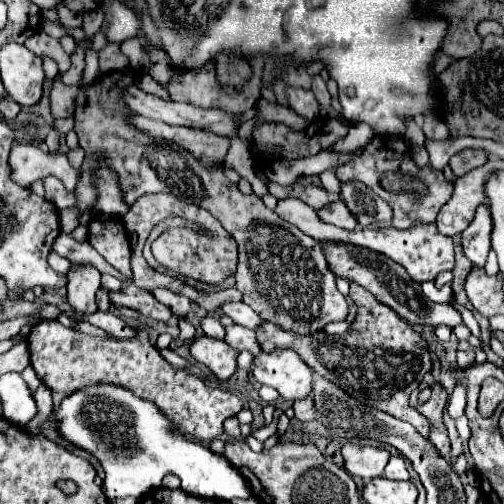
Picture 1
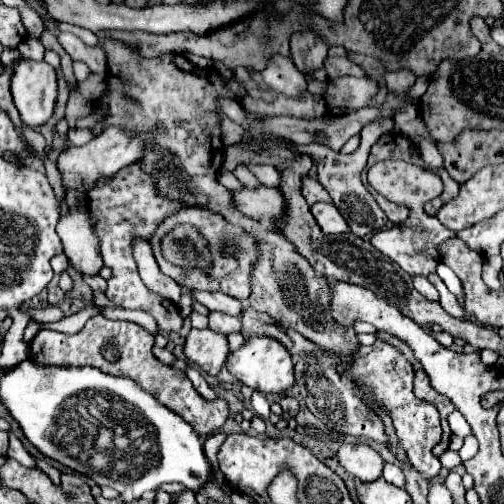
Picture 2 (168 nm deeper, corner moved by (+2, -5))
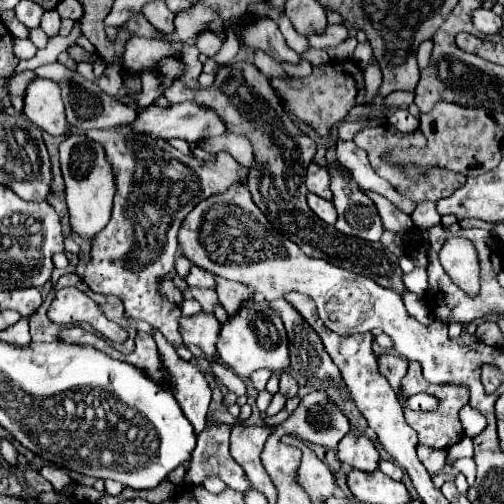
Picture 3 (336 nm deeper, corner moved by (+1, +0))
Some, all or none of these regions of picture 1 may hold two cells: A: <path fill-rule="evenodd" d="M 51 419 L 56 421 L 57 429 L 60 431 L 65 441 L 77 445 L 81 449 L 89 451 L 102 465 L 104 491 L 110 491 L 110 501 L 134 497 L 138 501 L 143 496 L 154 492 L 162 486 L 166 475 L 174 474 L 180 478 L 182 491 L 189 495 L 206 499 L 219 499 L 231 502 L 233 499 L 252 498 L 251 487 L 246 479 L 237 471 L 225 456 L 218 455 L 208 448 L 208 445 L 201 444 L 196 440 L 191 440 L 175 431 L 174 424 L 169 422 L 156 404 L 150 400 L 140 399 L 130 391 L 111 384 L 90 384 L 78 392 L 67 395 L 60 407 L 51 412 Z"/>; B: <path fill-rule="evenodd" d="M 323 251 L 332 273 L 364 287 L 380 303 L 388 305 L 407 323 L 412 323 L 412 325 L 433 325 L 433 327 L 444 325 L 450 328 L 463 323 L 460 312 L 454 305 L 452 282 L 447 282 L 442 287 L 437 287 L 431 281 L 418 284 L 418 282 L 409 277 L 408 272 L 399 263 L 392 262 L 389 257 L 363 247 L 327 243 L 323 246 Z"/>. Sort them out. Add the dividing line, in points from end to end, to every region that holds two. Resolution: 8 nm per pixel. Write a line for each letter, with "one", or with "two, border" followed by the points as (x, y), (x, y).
A: one
B: two, border (421, 284), (421, 290), (431, 300), (453, 304)

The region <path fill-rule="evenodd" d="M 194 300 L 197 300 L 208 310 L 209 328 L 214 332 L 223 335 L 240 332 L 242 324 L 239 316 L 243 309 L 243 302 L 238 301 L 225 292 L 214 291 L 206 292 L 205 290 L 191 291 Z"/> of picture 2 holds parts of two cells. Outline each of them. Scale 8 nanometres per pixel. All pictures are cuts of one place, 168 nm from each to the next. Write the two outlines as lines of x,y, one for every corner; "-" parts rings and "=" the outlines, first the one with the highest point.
205,290
191,291
194,300
197,300
210,311
224,312
227,315
239,317
243,309
243,302
238,301
225,292
214,291
206,292
=
209,311
208,321
211,330
223,335
240,332
240,329
242,328
239,317
227,315
224,312

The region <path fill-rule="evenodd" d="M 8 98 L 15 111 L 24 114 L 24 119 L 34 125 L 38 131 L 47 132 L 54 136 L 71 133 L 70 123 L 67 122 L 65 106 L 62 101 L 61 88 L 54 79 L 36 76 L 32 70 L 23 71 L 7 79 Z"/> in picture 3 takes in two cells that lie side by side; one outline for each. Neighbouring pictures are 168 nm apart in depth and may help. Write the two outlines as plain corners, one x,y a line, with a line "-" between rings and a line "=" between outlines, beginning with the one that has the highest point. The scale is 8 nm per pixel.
26,70
7,79
8,98
10,98
11,105
15,107
15,111
21,112
24,109
24,91
34,76
36,76
35,72
=
34,76
24,91
24,119
38,131
54,136
71,133
61,88
54,79

